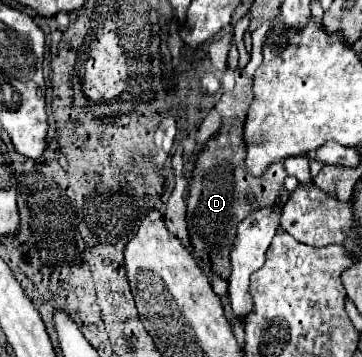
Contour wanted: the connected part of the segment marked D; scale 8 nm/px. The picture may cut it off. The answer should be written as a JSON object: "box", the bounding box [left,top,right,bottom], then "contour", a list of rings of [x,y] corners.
{"box":[187,70,287,280],"contour":[[[241,70],[235,72],[235,80],[237,80],[235,88],[231,92],[225,92],[215,106],[215,110],[221,114],[221,128],[213,138],[209,138],[207,146],[199,152],[189,182],[189,198],[187,198],[187,230],[189,230],[189,242],[195,252],[195,258],[199,258],[203,266],[211,268],[211,272],[223,280],[227,280],[231,274],[229,254],[235,242],[237,224],[253,210],[275,206],[279,192],[283,188],[283,180],[287,176],[281,162],[269,166],[263,178],[251,178],[251,174],[247,174],[243,166],[243,158],[245,158],[243,118],[253,98],[251,94],[253,82]]]}

